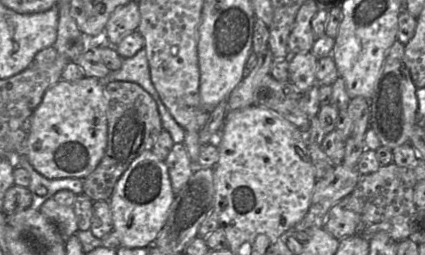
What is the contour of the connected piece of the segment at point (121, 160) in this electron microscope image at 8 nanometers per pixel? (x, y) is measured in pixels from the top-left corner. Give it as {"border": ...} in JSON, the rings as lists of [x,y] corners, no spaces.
{"border":[[[111,81],[105,85],[107,97],[107,146],[103,158],[86,178],[82,179],[83,194],[93,202],[109,201],[115,184],[132,161],[145,151],[150,151],[163,130],[160,114],[154,99],[138,84],[129,81]]]}

